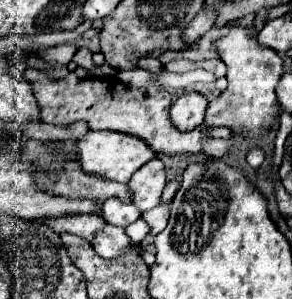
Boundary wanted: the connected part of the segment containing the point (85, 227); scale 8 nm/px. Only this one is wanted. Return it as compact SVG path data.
M67 215L67 217L51 219L51 227L57 233L69 231L87 241L93 241L95 233L99 233L99 229L103 229L103 225L107 225L107 221L103 221L101 215Z

